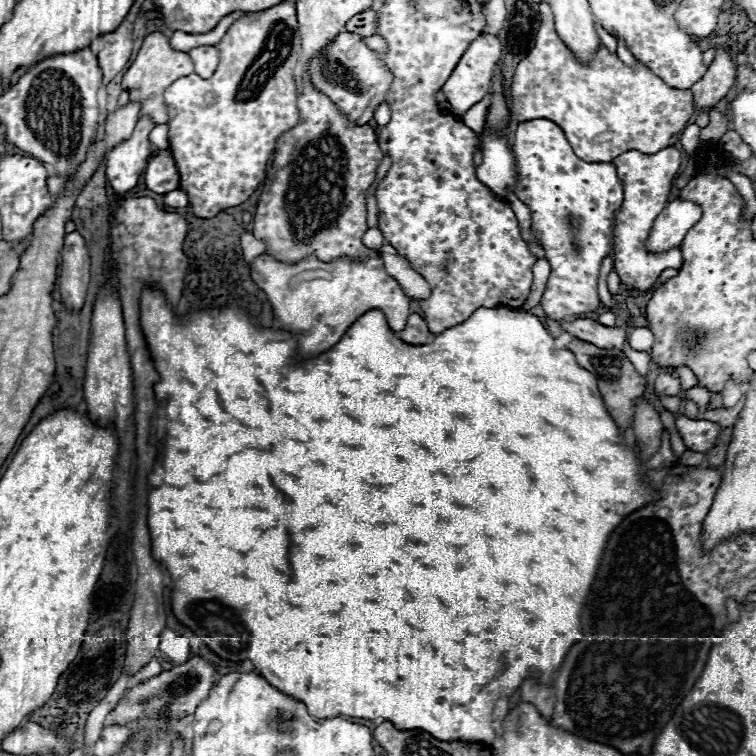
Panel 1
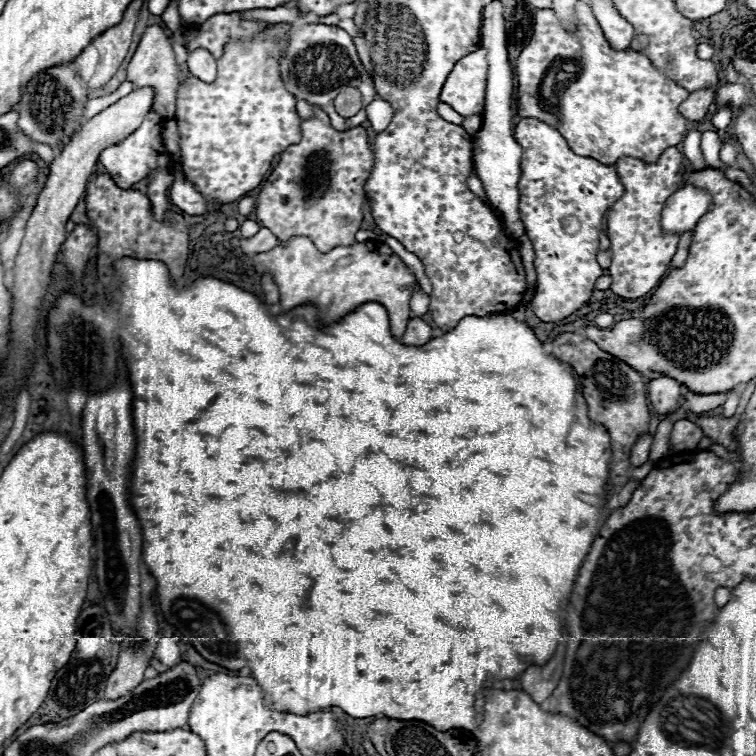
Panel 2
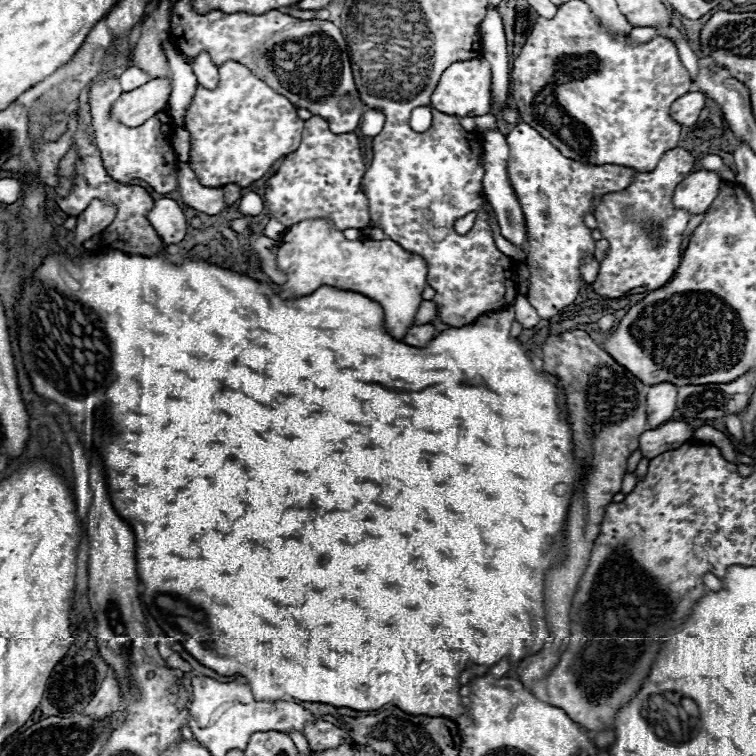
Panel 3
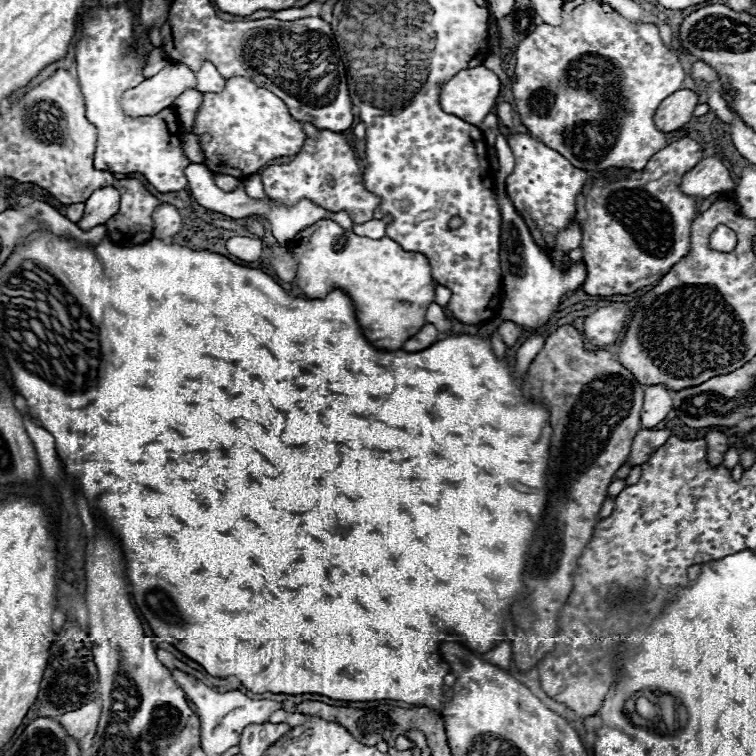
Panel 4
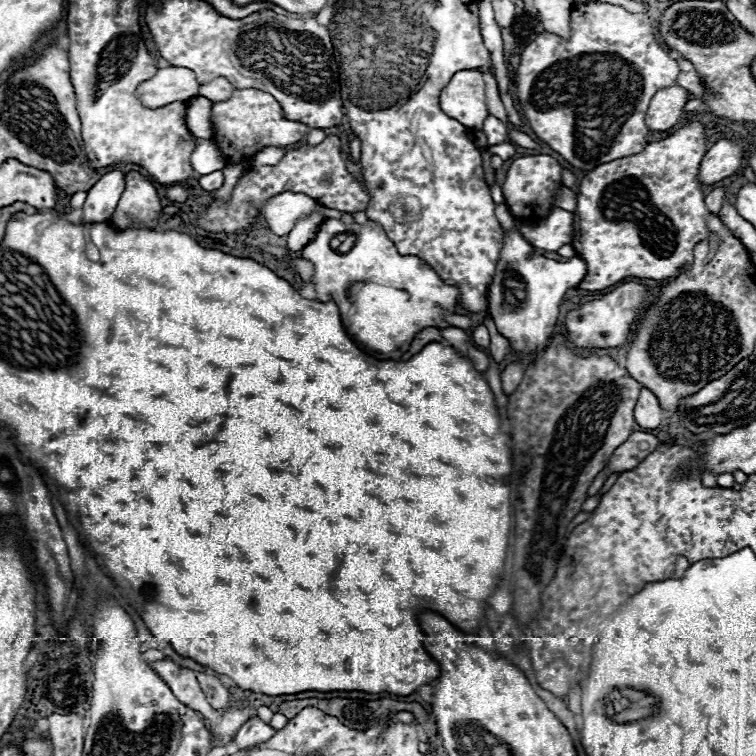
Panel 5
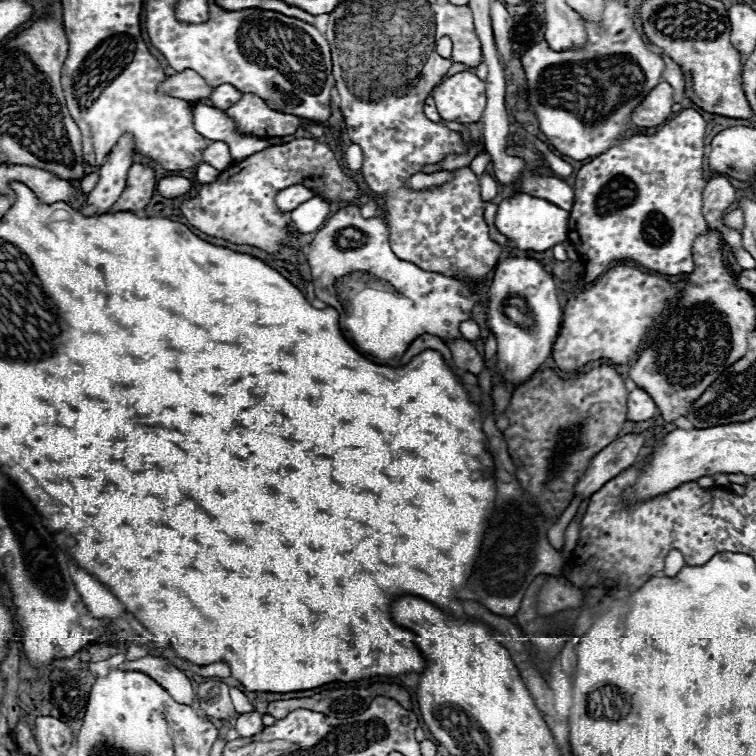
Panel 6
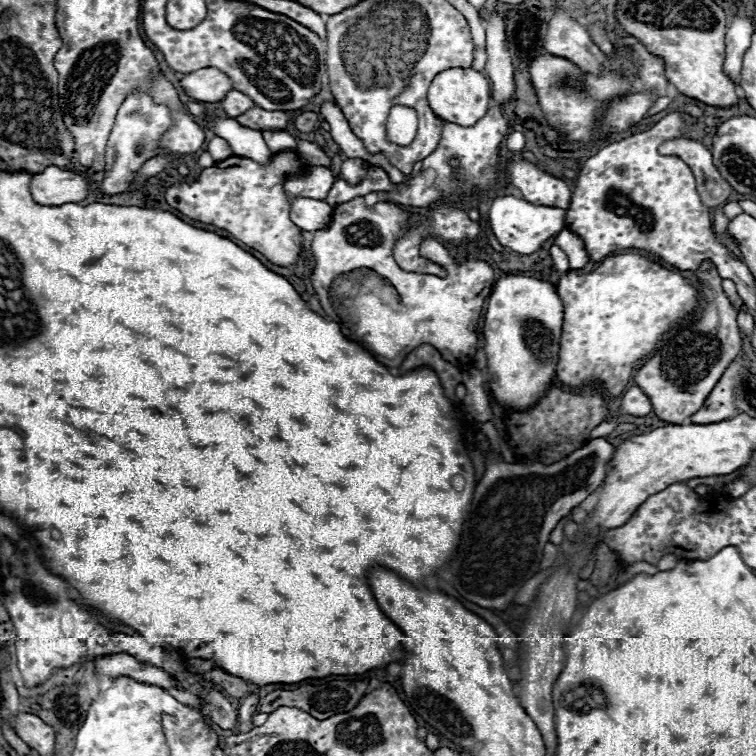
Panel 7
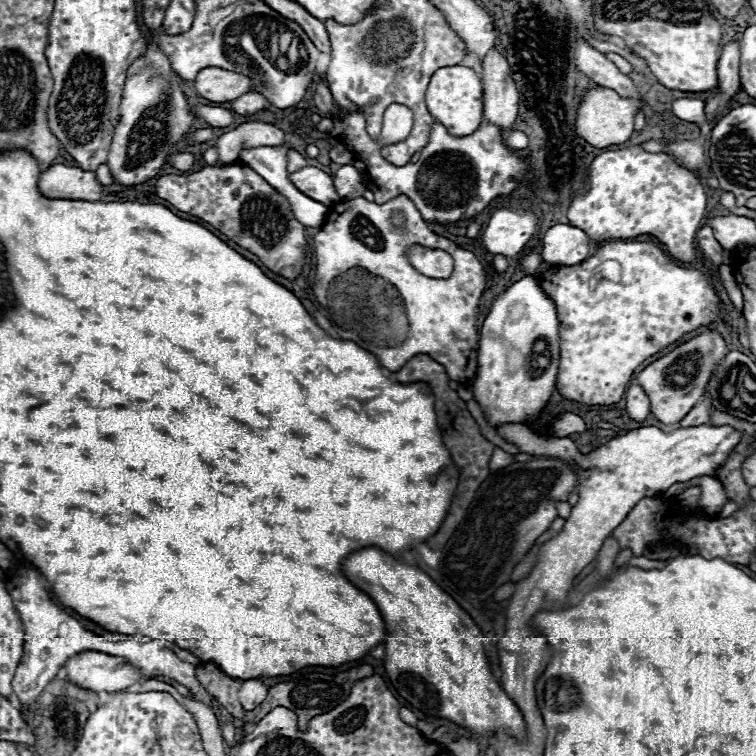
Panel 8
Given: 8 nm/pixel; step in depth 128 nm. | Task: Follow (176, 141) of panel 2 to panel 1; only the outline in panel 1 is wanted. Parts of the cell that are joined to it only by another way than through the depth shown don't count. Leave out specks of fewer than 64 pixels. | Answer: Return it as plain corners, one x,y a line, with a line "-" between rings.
158,124
152,132
150,132
150,140
156,148
160,150
168,150
168,126
166,124

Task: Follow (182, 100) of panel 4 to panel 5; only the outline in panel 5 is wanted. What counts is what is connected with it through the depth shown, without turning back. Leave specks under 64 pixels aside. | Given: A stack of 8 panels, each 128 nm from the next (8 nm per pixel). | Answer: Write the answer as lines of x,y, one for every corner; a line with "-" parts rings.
196,96
196,98
190,98
186,104
188,104
186,124
188,124
190,132
196,138
206,138
206,140
214,138
214,124
212,124
212,118
210,118
212,102
204,96

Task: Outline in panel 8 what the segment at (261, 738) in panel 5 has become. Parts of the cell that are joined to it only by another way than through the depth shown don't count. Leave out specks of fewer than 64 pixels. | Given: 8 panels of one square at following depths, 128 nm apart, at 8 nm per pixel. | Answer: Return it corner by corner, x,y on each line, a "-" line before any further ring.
250,678
244,680
240,690
238,690
238,700
242,704
244,710
254,710
256,706
260,706
266,700
266,684
260,678

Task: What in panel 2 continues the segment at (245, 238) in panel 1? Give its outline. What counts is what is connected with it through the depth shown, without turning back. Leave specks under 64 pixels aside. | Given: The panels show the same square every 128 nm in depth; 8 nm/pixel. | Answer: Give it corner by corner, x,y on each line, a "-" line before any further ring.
260,228
260,232
248,240
242,240
242,250
246,254
260,254
260,252
268,252
274,246
278,246
278,240
272,232
268,232
268,228

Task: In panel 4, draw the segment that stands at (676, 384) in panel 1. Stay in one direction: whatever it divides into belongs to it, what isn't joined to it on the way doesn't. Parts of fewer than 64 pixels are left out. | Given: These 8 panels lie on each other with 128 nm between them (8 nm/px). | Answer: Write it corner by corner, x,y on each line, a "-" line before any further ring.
662,384
646,386
644,406
642,406
642,414
640,414
642,426
654,428
668,416
670,410
672,410
672,394

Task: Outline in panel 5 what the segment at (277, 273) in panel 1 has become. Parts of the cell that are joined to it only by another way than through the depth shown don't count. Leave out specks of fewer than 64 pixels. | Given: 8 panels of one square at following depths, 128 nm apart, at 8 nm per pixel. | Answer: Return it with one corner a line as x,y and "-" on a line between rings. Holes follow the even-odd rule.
338,218
324,220
316,232
316,238
308,246
304,246
302,258
314,264
312,286
320,302
334,300
336,304
342,306
342,302
348,302
349,297
353,304
349,315
342,319
343,324
348,334
354,338
354,342
377,360
399,360
408,350
410,340
413,340
424,328
443,329
444,326
446,328
452,326
443,319
443,312
458,310
456,308
460,298
458,286
450,286
444,280
440,280
438,274
418,256
398,254
392,240
374,220
350,226
-
338,234
348,234
348,236
352,234
356,238
350,252
340,254
330,246
330,240
-
350,284
353,285
346,296
-
404,290
410,292
410,296

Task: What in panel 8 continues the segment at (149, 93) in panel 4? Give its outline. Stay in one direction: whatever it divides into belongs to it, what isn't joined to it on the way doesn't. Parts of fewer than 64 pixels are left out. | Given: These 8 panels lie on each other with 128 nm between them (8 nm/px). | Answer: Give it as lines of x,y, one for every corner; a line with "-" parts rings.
204,68
198,72
194,80
196,92
212,102
232,102
236,96
242,96
244,92
252,92
254,82
236,72
228,72
222,68

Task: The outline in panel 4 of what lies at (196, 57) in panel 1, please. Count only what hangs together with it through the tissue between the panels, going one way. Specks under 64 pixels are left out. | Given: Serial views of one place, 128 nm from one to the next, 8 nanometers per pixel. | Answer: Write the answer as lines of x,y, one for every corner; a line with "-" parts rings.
204,62
202,68
196,72
196,80
198,80
198,86
196,90
202,92
202,94
208,94
208,92
220,92
224,88
224,78
220,76
220,72
216,70
214,64
210,62

